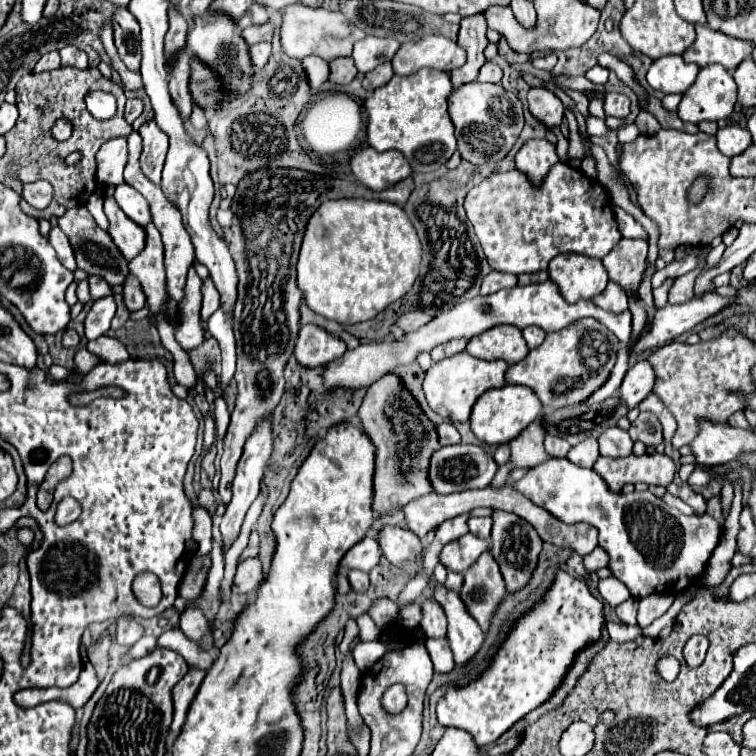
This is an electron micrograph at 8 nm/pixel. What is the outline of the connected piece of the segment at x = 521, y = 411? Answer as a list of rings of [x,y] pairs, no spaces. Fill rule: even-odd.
[[[506,384],[504,388],[484,392],[478,402],[472,408],[470,424],[472,432],[476,434],[478,440],[486,444],[504,444],[514,440],[530,422],[534,422],[542,414],[542,404],[534,392],[526,386],[510,386]]]

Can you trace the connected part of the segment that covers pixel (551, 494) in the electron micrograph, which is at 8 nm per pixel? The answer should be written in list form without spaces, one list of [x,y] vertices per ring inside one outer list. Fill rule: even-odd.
[[[554,458],[554,460],[548,460],[544,464],[530,468],[530,472],[522,480],[512,482],[512,488],[524,494],[528,500],[532,500],[536,506],[548,510],[554,518],[562,520],[564,524],[586,522],[586,524],[596,526],[600,530],[598,544],[606,550],[610,558],[608,562],[610,572],[618,580],[622,580],[628,586],[632,598],[638,598],[638,600],[650,594],[658,594],[658,592],[680,594],[682,590],[686,590],[686,586],[704,572],[722,534],[722,526],[712,516],[708,514],[684,516],[682,512],[678,512],[676,508],[670,508],[668,504],[664,504],[662,498],[654,496],[648,490],[632,492],[632,494],[622,494],[622,492],[614,494],[608,490],[606,482],[602,482],[602,478],[594,470],[576,466],[568,458]]]

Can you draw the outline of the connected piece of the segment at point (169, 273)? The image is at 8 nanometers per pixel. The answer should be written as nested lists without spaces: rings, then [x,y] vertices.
[[[132,132],[128,136],[128,164],[124,168],[124,180],[126,184],[134,186],[138,192],[142,192],[142,196],[146,196],[146,200],[150,202],[150,208],[152,208],[152,216],[154,216],[154,224],[156,228],[160,230],[162,234],[162,240],[164,240],[164,250],[166,250],[166,278],[168,278],[168,294],[177,303],[181,302],[184,298],[184,284],[186,284],[186,274],[188,274],[188,268],[196,260],[196,254],[194,254],[194,246],[192,246],[192,240],[190,240],[190,234],[188,230],[184,228],[182,224],[182,214],[180,210],[164,196],[162,188],[152,184],[144,172],[140,170],[140,154],[142,154],[142,138],[138,136],[138,132]]]

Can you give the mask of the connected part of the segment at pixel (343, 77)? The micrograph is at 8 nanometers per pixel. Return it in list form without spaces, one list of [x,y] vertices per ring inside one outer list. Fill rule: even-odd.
[[[338,58],[330,62],[330,82],[334,84],[350,84],[356,74],[358,70],[352,58]]]

